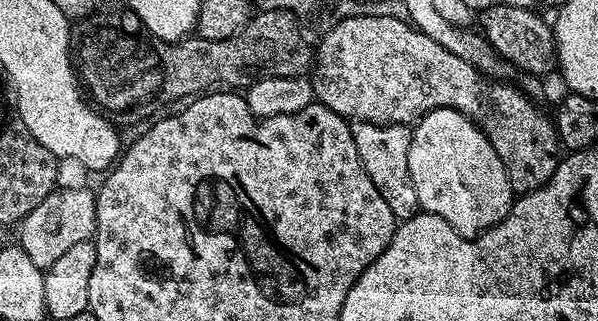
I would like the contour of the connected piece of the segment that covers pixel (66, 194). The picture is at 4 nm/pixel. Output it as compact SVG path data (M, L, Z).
M63 186L54 188L19 222L20 248L27 252L27 256L31 256L31 264L35 264L42 272L55 264L55 260L59 260L59 256L63 256L63 252L67 252L72 245L90 241L97 229L97 200L94 191L84 190L81 186Z

